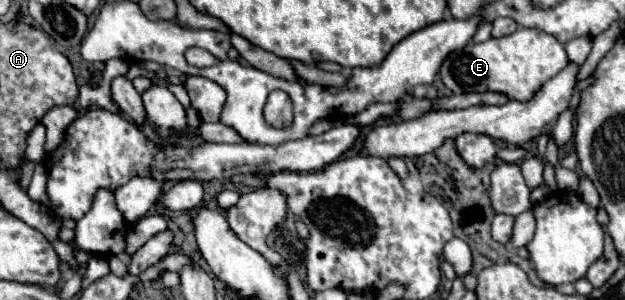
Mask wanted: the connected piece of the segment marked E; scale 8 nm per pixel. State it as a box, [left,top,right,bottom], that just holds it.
[439,27,567,103]

